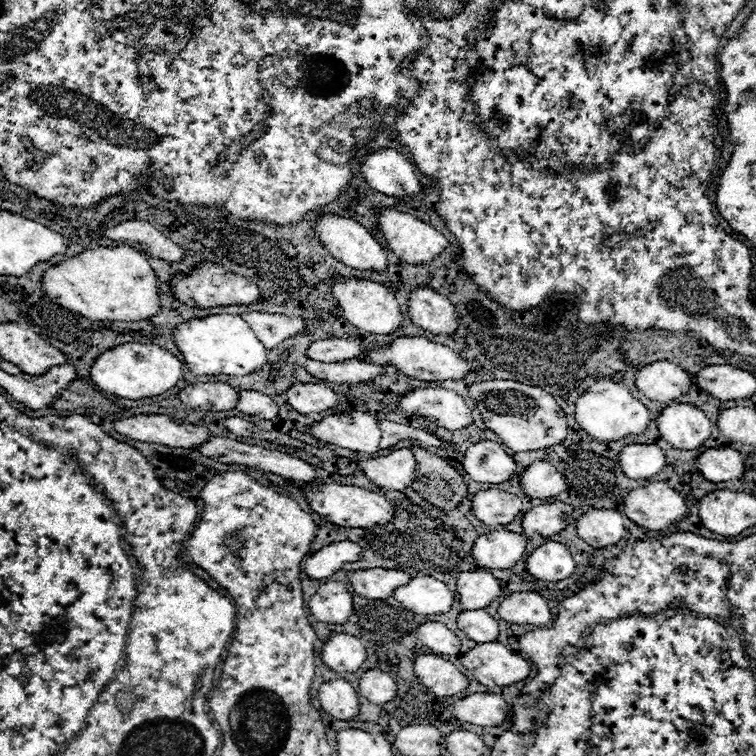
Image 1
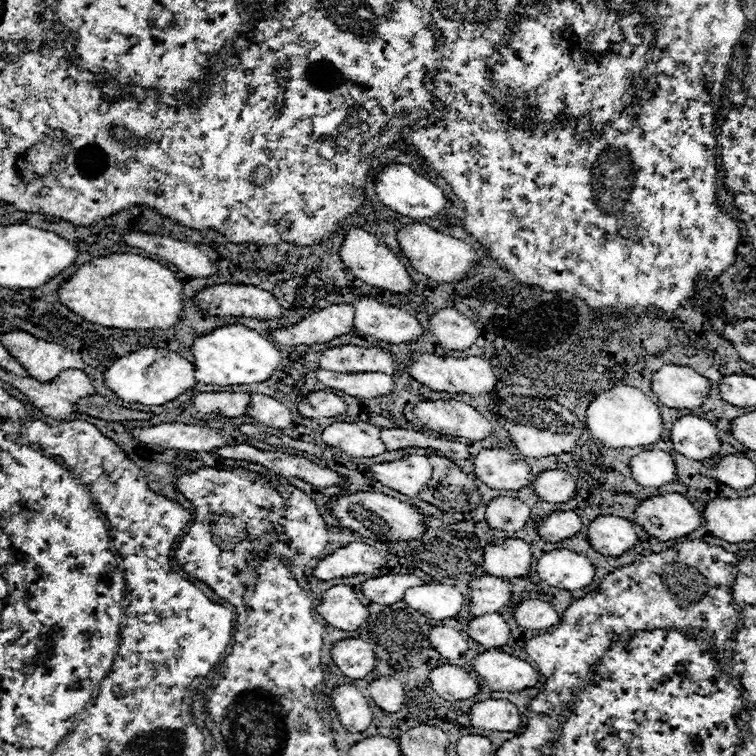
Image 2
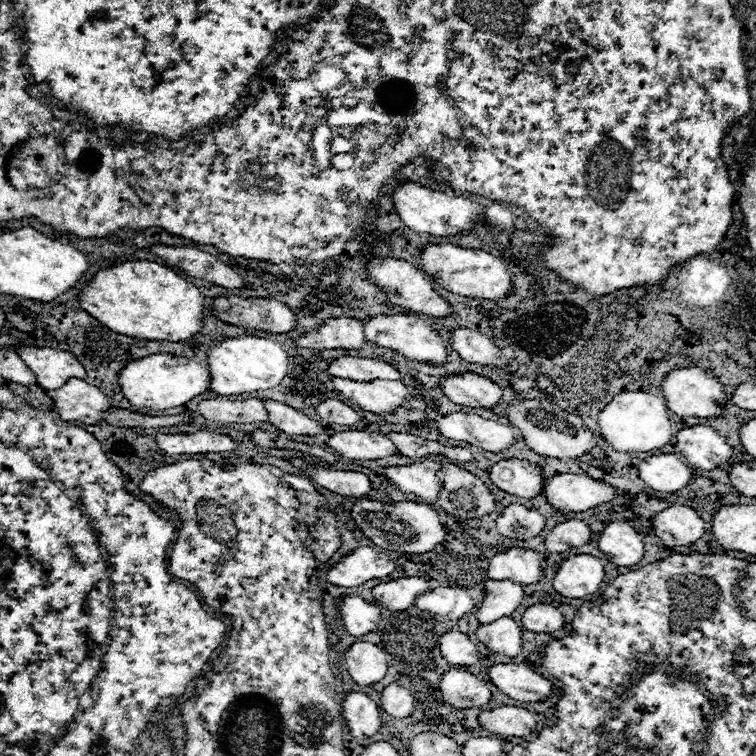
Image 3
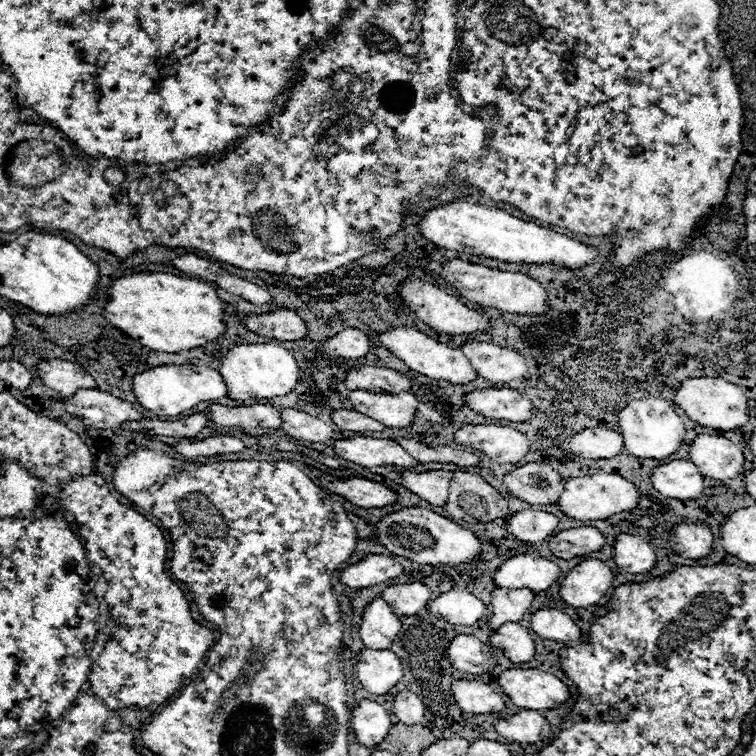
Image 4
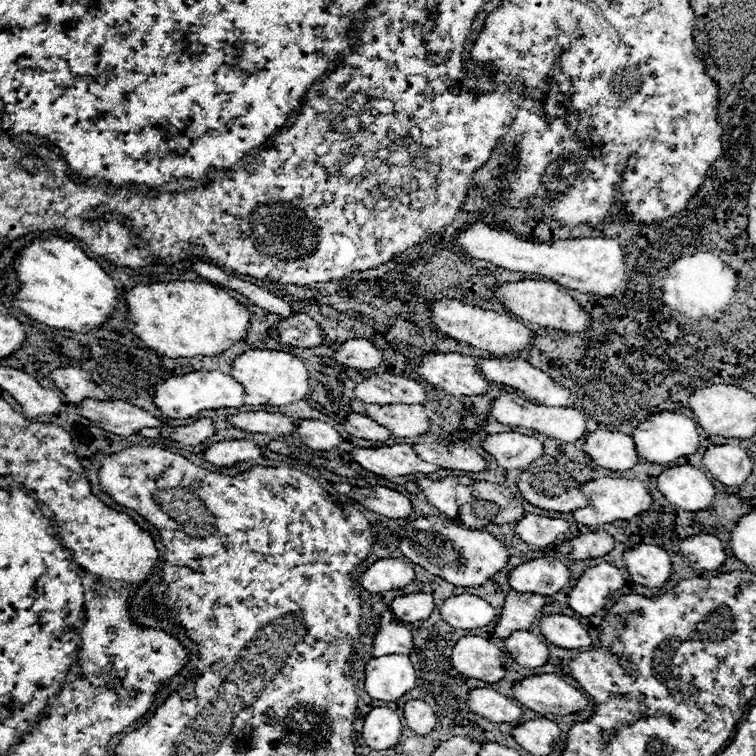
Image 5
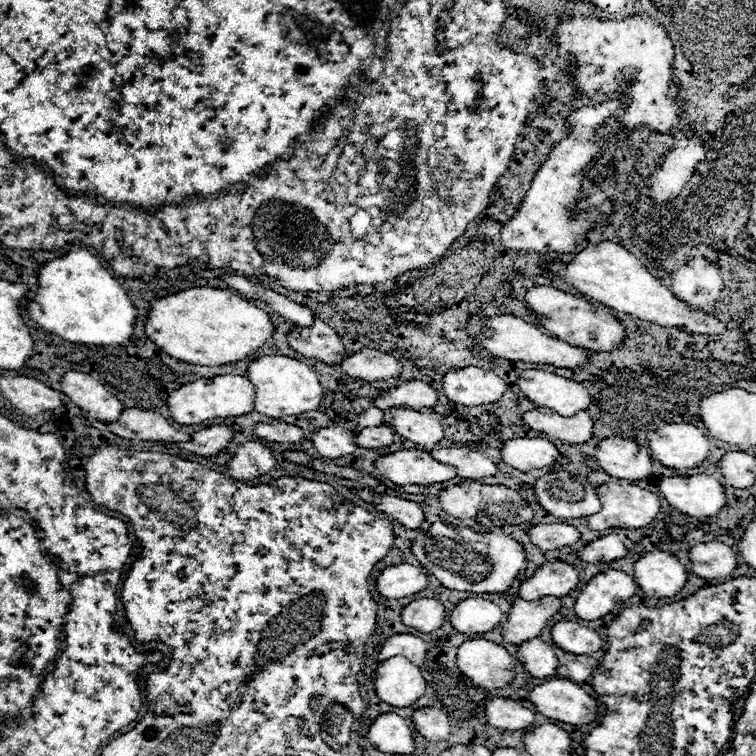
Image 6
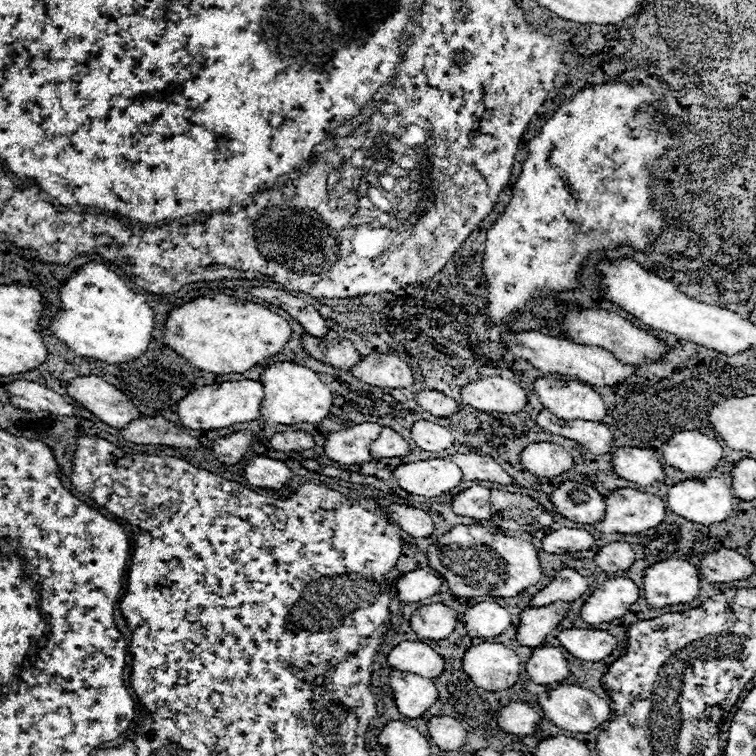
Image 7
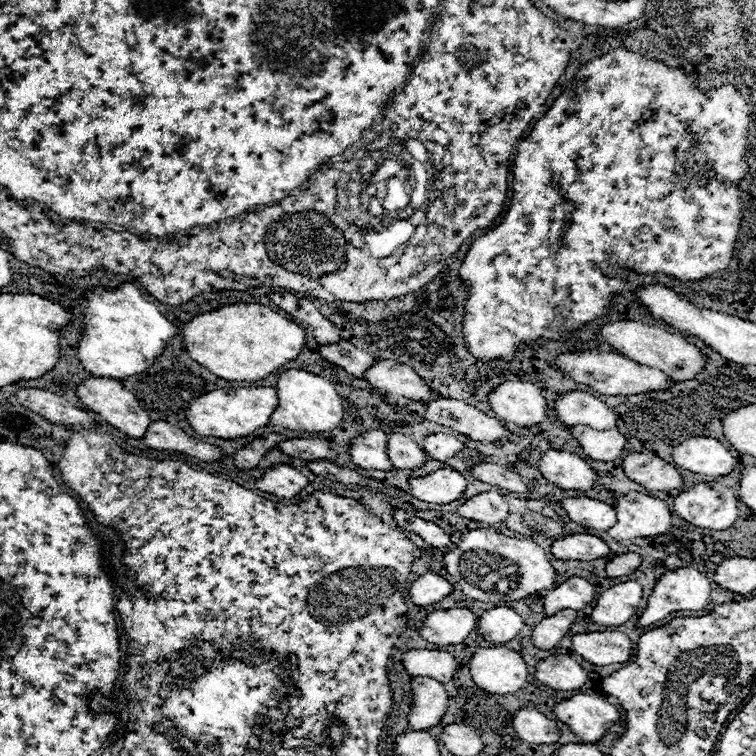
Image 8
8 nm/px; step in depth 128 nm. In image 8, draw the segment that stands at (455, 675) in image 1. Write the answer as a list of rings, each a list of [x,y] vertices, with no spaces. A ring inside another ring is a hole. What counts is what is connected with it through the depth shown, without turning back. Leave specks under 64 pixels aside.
[[[534,708],[518,710],[512,718],[512,726],[518,738],[530,744],[554,744],[562,736],[558,722],[546,718]]]

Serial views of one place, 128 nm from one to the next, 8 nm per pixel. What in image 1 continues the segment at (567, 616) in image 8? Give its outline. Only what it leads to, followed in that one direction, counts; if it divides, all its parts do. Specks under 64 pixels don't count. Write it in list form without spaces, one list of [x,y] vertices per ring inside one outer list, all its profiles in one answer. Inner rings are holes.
[[[476,570],[460,572],[456,592],[460,596],[460,604],[464,606],[464,610],[482,610],[490,606],[496,598],[500,598],[502,588],[490,572]]]

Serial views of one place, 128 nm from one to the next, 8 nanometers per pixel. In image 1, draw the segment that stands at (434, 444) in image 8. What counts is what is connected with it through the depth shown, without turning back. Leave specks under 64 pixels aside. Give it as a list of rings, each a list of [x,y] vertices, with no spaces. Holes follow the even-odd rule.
[[[308,360],[306,368],[318,380],[334,382],[334,384],[362,384],[362,382],[372,382],[376,376],[384,374],[384,366],[380,366],[380,364],[366,364],[366,362],[328,364],[328,362]]]

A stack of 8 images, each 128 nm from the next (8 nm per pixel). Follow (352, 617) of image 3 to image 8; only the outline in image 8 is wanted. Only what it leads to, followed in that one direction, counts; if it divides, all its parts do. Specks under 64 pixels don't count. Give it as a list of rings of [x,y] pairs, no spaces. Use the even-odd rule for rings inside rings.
[[[410,650],[404,654],[404,666],[410,676],[430,676],[438,682],[450,682],[456,674],[456,660],[442,650]]]

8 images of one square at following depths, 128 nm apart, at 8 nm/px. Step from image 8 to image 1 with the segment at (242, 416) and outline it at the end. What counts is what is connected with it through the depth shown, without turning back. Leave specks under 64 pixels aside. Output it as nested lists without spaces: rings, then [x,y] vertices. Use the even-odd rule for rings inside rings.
[[[128,344],[128,346],[116,346],[108,350],[106,354],[98,356],[92,370],[90,378],[94,384],[114,396],[128,398],[128,400],[140,400],[140,398],[152,398],[168,392],[182,380],[182,362],[172,356],[168,350],[154,346],[154,344]]]

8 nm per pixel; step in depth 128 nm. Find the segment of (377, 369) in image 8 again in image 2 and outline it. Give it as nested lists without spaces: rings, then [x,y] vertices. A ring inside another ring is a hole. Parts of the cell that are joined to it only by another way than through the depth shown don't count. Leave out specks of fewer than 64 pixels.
[[[334,304],[320,312],[314,312],[292,328],[272,332],[270,340],[284,346],[312,346],[326,344],[342,334],[348,334],[350,330],[354,330],[354,308],[350,304]]]

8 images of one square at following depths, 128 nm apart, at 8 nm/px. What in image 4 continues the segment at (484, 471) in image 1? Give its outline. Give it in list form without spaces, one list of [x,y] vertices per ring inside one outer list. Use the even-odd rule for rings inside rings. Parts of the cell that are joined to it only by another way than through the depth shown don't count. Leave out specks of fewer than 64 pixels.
[[[530,462],[504,478],[506,488],[520,500],[534,506],[550,506],[558,504],[564,482],[562,476],[546,462]]]

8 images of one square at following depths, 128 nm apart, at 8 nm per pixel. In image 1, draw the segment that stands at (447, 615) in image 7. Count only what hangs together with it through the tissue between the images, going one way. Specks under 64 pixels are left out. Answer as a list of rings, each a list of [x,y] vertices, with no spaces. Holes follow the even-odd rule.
[[[370,568],[370,570],[356,570],[348,574],[352,588],[356,594],[372,600],[386,600],[394,596],[398,586],[408,584],[412,578],[400,570],[386,570],[386,568]]]

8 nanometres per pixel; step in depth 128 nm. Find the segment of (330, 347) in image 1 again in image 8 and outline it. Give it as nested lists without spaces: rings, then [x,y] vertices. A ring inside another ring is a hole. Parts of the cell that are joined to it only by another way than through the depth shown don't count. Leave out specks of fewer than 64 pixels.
[[[454,398],[430,402],[426,406],[426,418],[430,422],[448,426],[458,434],[466,434],[468,438],[480,442],[496,442],[500,438],[508,438],[510,442],[516,442],[520,438],[516,432],[510,432],[506,426],[502,426],[502,422],[498,422],[496,418],[490,418],[480,410]]]

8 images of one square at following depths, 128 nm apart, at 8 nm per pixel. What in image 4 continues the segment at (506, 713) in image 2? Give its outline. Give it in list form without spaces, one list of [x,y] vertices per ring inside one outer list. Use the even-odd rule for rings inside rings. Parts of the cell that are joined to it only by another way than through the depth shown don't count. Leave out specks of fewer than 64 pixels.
[[[522,710],[520,714],[510,716],[508,720],[494,722],[498,734],[506,736],[508,742],[518,744],[538,744],[552,736],[552,728],[546,718],[536,710]]]

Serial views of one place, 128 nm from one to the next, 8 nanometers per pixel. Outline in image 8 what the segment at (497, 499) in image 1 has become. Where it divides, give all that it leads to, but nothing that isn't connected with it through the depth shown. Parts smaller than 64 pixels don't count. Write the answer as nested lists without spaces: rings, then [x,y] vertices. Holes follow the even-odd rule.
[[[568,534],[558,538],[552,544],[552,554],[560,560],[580,560],[580,562],[614,556],[604,540],[590,534]]]

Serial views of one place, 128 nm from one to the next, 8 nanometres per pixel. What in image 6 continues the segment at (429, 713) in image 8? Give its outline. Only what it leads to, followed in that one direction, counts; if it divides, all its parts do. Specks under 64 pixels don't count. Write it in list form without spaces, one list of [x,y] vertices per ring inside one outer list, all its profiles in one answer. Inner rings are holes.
[[[396,656],[378,664],[374,688],[382,702],[406,708],[426,694],[426,680],[418,666],[408,662],[404,656]]]

